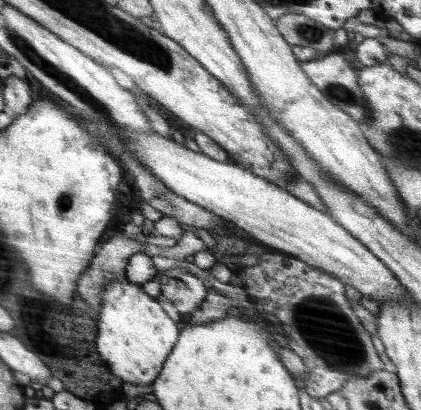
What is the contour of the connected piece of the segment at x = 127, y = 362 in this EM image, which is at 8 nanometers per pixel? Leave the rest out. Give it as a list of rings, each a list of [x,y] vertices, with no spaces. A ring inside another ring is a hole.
[[[125,277],[123,279],[113,279],[111,283],[105,285],[105,288],[107,289],[103,293],[103,308],[101,308],[101,316],[99,316],[97,324],[98,350],[102,358],[109,362],[112,372],[123,378],[125,382],[153,385],[162,376],[167,360],[170,360],[174,349],[178,347],[182,336],[182,328],[179,328],[179,324],[167,314],[167,310],[163,308],[163,304],[159,302],[158,297],[151,296],[143,290],[142,284],[135,283]]]

